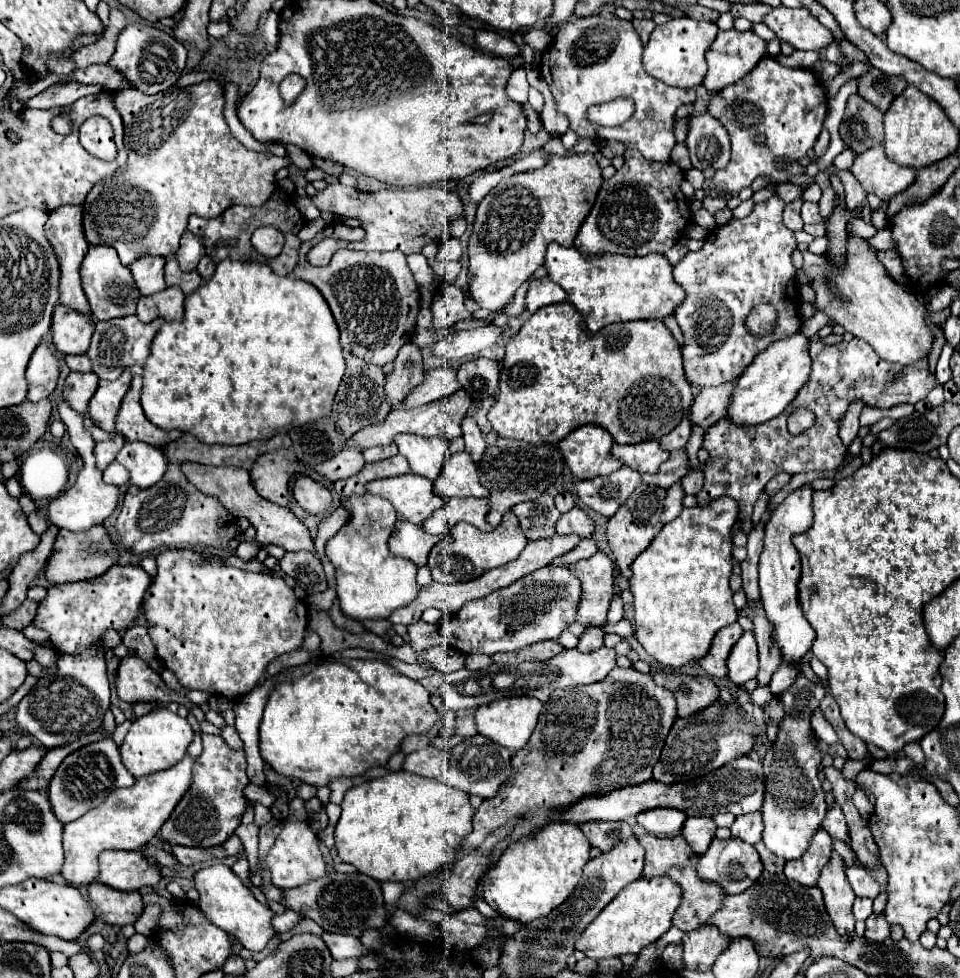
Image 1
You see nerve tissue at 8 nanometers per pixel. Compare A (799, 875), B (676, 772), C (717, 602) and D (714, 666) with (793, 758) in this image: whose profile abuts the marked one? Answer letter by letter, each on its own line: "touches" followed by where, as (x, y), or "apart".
A: touches (807, 848)
B: touches (783, 709)
C: apart
D: apart

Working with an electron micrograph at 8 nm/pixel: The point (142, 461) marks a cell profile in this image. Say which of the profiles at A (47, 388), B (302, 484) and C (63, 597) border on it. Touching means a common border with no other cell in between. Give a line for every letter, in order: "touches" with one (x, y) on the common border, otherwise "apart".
A: apart
B: apart
C: apart

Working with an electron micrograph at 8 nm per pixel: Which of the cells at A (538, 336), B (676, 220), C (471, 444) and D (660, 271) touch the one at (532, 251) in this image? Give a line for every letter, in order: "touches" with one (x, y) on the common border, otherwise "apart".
A: apart
B: touches (588, 213)
C: apart
D: touches (558, 244)

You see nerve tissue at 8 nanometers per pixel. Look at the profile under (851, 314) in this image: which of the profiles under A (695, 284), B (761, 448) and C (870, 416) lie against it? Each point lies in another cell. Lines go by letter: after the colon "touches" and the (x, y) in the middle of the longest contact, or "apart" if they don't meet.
A: touches (797, 313)
B: touches (883, 358)
C: apart

